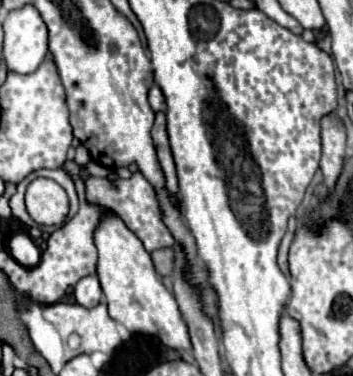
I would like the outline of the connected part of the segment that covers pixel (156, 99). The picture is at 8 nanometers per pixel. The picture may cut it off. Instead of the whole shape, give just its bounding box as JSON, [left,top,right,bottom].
[149,85,167,113]

